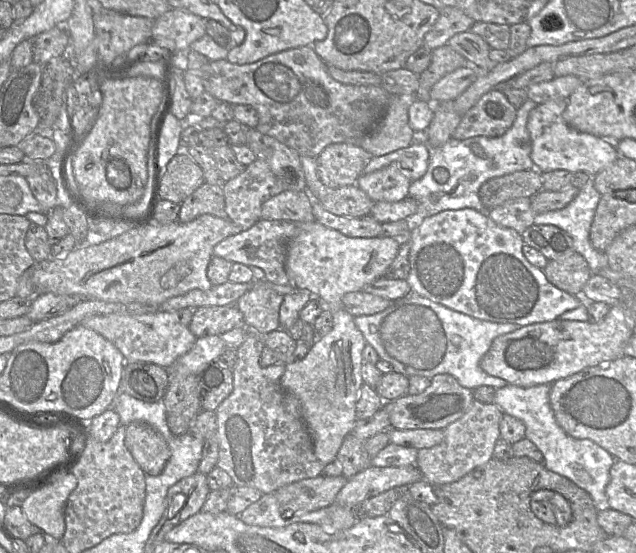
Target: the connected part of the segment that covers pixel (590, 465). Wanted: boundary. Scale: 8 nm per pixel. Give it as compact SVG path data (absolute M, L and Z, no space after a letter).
M508 384L497 389L494 404L504 414L513 416L524 423L526 427L525 437L543 454L544 466L548 470L568 478L578 487L588 492L597 508L608 508L606 506L605 491L615 458L593 441L576 439L564 432L557 423L549 402L551 385L540 384L531 387L520 387Z

